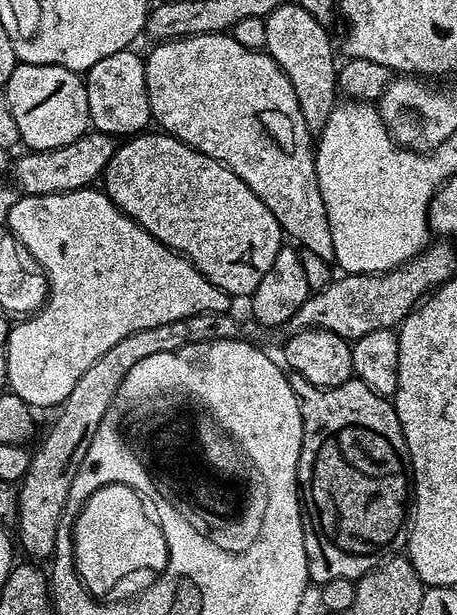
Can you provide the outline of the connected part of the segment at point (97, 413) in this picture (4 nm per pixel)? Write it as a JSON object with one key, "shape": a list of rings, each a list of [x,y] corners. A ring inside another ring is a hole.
{"shape":[[[206,312],[205,314],[193,314],[189,318],[181,318],[177,322],[164,322],[162,326],[149,326],[149,330],[137,330],[137,334],[129,334],[129,338],[121,338],[121,342],[117,342],[117,346],[109,346],[109,350],[105,350],[105,354],[101,354],[101,358],[97,358],[97,362],[93,362],[93,366],[89,366],[89,370],[85,370],[85,374],[81,374],[77,386],[73,386],[73,394],[69,394],[69,398],[58,409],[59,417],[56,418],[55,425],[48,430],[47,437],[39,444],[39,449],[34,449],[31,464],[17,488],[19,494],[17,544],[18,547],[19,544],[23,547],[23,552],[27,555],[24,557],[35,562],[43,562],[54,556],[55,535],[57,526],[61,522],[62,511],[65,510],[69,486],[73,486],[73,478],[77,475],[78,465],[85,458],[85,452],[93,442],[97,428],[101,426],[101,420],[112,411],[111,403],[119,396],[119,387],[125,374],[129,374],[129,370],[133,370],[133,366],[137,366],[137,362],[149,358],[149,354],[169,354],[173,350],[181,350],[181,346],[186,344],[214,340],[216,337],[238,337],[240,335],[239,324],[233,317],[234,315],[231,314],[216,315],[213,312]]]}

